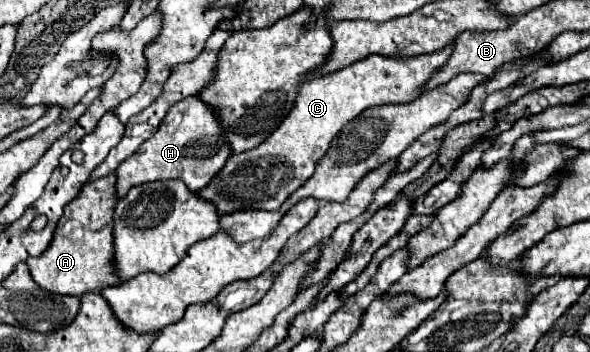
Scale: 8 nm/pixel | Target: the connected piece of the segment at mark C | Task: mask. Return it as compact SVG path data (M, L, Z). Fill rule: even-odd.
M453 43L441 51L417 57L369 55L345 69L305 81L285 121L259 147L245 153L233 153L221 173L199 195L215 203L219 215L241 209L277 211L281 203L313 175L317 161L327 153L331 139L343 125L369 105L409 103L417 99L423 85L447 63L451 53Z

